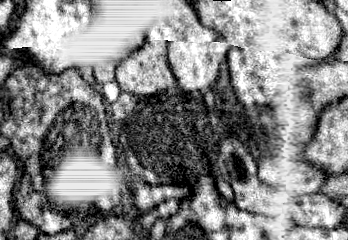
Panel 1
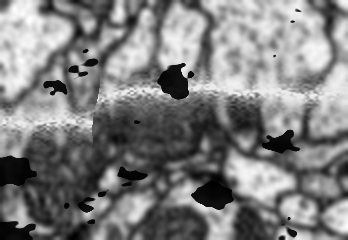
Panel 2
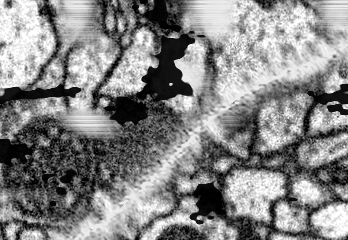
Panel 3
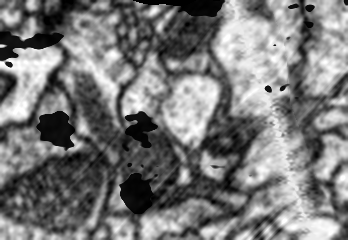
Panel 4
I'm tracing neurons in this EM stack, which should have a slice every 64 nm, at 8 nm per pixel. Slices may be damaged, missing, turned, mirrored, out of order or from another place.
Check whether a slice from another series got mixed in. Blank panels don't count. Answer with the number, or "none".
none

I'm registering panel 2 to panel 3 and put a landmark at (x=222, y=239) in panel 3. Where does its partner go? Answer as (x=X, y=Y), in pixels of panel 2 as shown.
(x=223, y=220)

